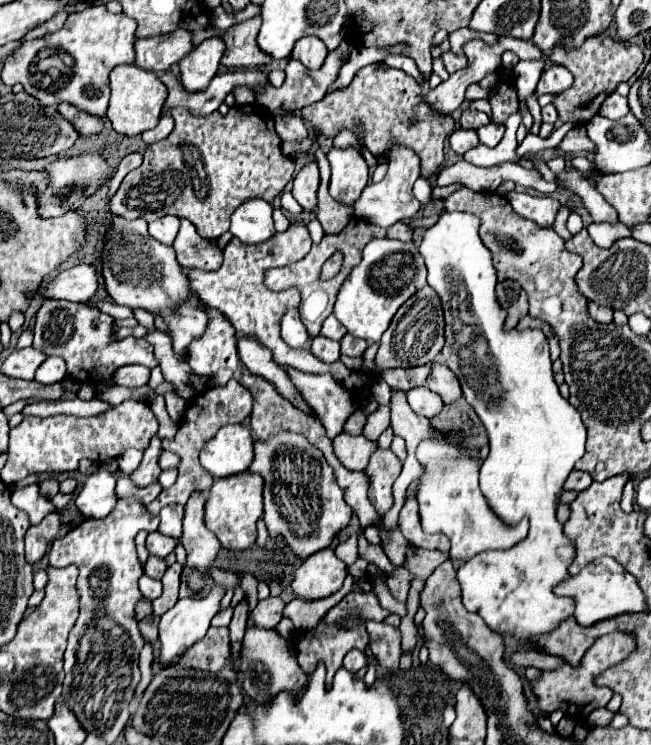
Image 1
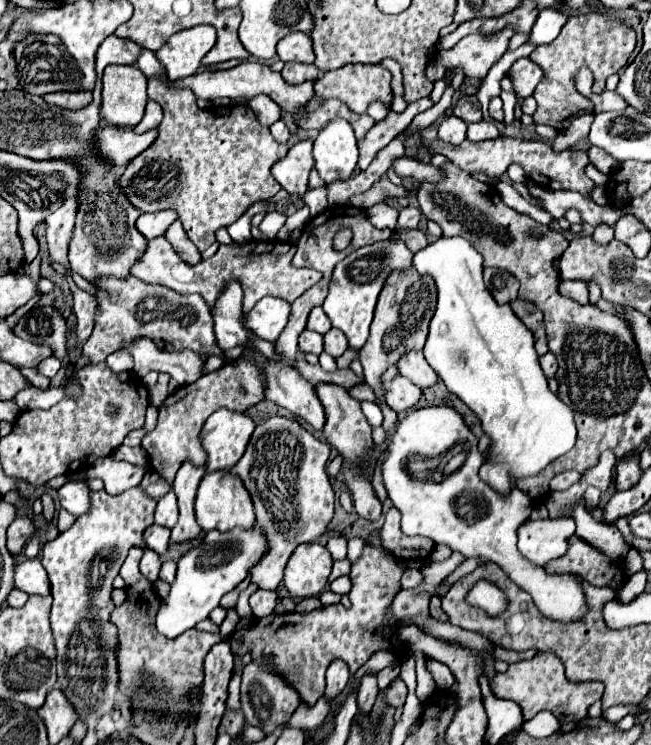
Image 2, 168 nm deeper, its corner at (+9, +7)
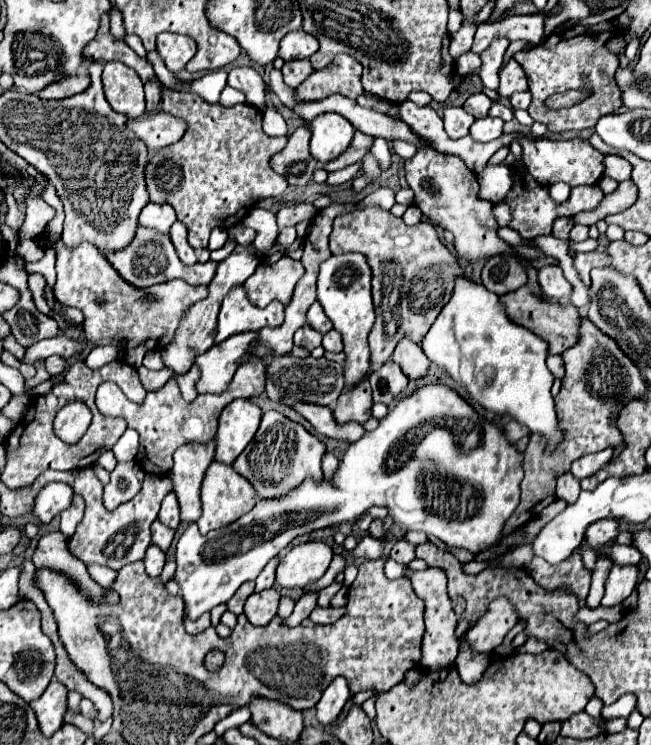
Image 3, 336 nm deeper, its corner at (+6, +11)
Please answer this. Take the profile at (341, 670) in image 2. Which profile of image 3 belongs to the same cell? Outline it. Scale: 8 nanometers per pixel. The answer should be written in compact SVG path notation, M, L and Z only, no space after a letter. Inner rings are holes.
M336 676L336 680L332 680L332 684L324 690L320 702L316 704L316 716L322 724L332 724L336 720L336 716L340 714L342 706L346 704L346 700L350 698L350 688L344 676Z

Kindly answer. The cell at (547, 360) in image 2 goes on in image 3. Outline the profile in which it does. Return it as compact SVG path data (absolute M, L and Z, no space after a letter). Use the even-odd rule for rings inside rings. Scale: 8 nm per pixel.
M548 356L548 370L554 374L554 378L562 378L564 376L564 362L562 356Z

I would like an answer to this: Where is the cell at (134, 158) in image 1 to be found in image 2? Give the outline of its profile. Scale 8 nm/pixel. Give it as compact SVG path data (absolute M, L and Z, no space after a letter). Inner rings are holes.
M69 198L61 204L59 210L49 214L43 222L47 226L47 246L49 256L55 262L61 262L69 266L67 262L67 244L71 240L71 232L75 226L75 214L77 214L77 198Z

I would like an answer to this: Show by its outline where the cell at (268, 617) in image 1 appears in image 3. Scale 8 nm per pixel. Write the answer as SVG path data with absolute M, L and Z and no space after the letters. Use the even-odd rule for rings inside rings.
M274 588L264 590L264 592L254 592L246 600L244 614L248 616L248 620L252 624L264 626L264 624L268 624L276 616L276 612L278 612L278 600L280 600L280 594Z

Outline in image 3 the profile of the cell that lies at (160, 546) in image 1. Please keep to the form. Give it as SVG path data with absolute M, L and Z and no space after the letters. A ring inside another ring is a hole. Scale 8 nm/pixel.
M156 520L152 524L152 544L156 544L158 548L162 548L166 552L170 542L172 542L172 538L174 538L174 530L172 528L164 526L160 520Z

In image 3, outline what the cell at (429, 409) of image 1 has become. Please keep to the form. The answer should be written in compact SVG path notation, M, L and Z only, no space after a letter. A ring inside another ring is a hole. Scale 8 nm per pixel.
M392 360L374 370L368 380L372 384L374 402L382 402L386 406L392 404L396 396L400 396L408 388L410 382L408 376L402 372L402 368L398 368L398 364Z

